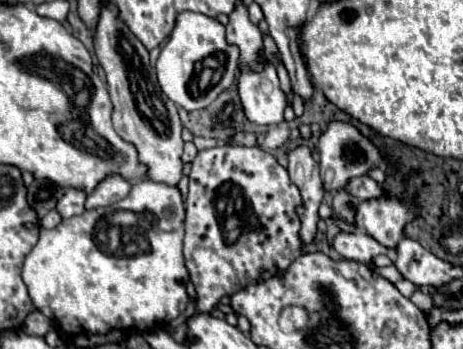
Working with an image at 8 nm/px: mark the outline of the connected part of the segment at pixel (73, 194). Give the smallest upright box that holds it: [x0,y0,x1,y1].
[57,189,85,219]

